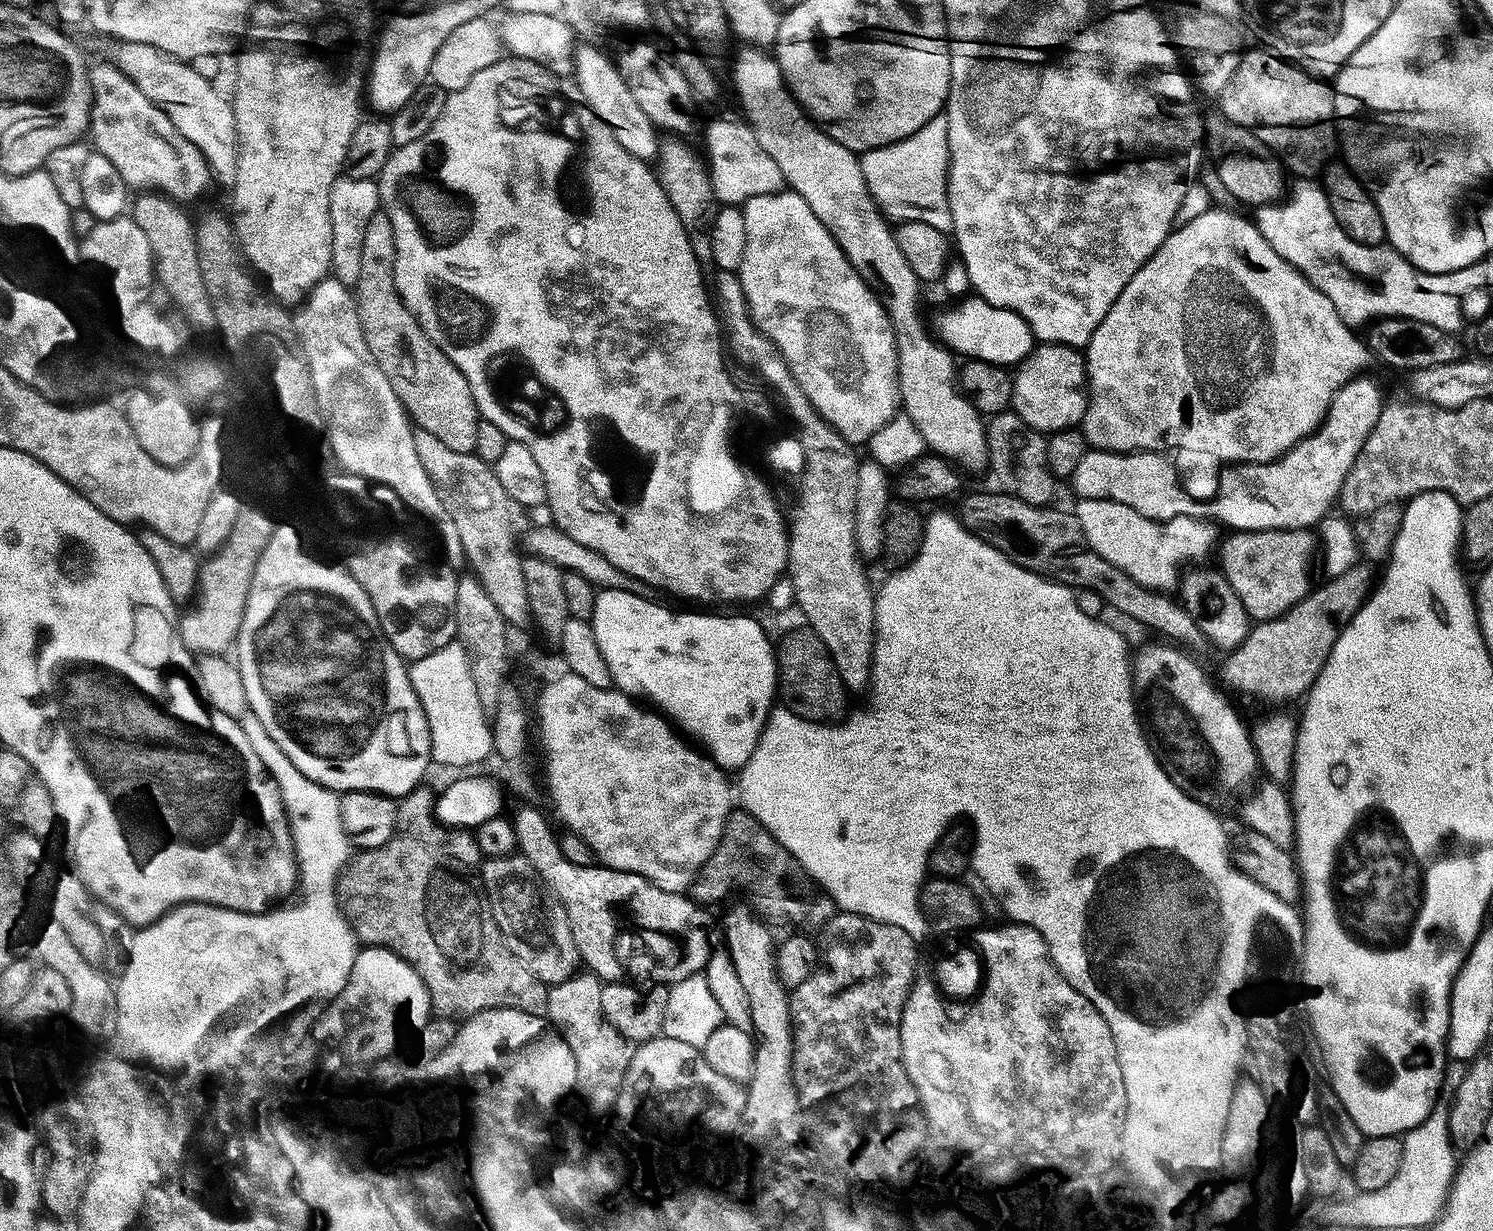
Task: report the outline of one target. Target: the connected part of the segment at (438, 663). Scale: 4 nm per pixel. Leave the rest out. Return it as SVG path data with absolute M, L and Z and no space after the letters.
M454 642L438 654L430 654L430 658L422 658L411 665L412 685L422 702L422 710L426 710L426 718L430 722L430 738L432 739L432 759L444 768L472 768L483 760L493 759L492 726L490 717L482 710L482 702L478 702L478 690L474 687L474 674L470 670L470 658L463 644Z

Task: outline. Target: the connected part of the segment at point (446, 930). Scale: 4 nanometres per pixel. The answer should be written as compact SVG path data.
M421 786L406 797L399 801L400 817L398 818L398 826L394 838L386 846L382 846L378 850L370 850L369 852L361 851L359 854L353 855L349 865L345 868L340 880L336 884L336 899L340 905L340 911L344 913L344 917L352 923L352 928L356 931L356 938L361 945L370 948L388 948L394 954L398 954L398 958L402 958L413 968L418 974L418 978L422 978L422 982L426 986L426 990L432 999L433 1011L444 1010L444 1000L450 1000L450 982L446 980L446 972L442 968L442 960L450 960L454 958L454 950L450 950L454 946L454 926L460 926L460 922L480 922L480 920L489 920L492 916L492 906L487 896L482 891L481 881L478 879L478 873L482 868L482 853L477 844L477 837L468 830L453 830L443 827L437 823L434 815L437 797L432 794L428 786Z

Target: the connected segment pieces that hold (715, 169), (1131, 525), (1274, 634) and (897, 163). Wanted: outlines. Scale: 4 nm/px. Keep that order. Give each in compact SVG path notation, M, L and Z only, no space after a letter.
M720 116L708 124L704 132L704 148L708 151L706 171L712 180L712 190L717 201L724 206L743 206L754 198L777 196L785 191L784 175L778 162L762 150L758 134L747 120L732 116Z
M1080 500L1077 505L1074 515L1082 526L1082 534L1086 534L1086 542L1090 542L1090 546L1098 554L1102 554L1106 562L1118 566L1118 570L1130 574L1134 582L1155 592L1171 593L1182 579L1182 566L1188 562L1200 562L1211 553L1213 555L1220 542L1219 527L1206 518L1183 516L1167 521L1147 520L1142 514L1130 510L1130 506L1122 506L1113 500Z
M1357 562L1346 574L1331 577L1324 584L1309 592L1294 610L1287 612L1280 620L1265 620L1257 623L1249 631L1247 640L1241 648L1231 651L1228 661L1224 664L1224 680L1236 692L1244 696L1257 696L1268 704L1288 704L1291 700L1307 697L1316 684L1316 680L1322 674L1330 654L1334 654L1334 646L1338 638L1344 632L1344 627L1358 614L1358 610L1368 600L1374 591L1374 576L1364 565Z
M941 114L918 134L897 144L863 153L860 165L866 186L880 211L897 225L924 222L945 233L952 232L948 209L948 163L950 162L950 122Z

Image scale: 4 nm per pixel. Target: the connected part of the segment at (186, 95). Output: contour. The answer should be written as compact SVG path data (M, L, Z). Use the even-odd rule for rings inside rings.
M121 42L106 44L103 59L122 70L122 74L126 74L126 78L130 78L130 82L134 82L134 86L138 86L138 90L150 98L150 102L154 102L168 115L178 134L196 146L208 160L213 177L219 183L221 180L227 186L235 185L240 147L236 133L236 115L229 97L224 97L213 81L202 78L191 63L177 60L175 56L154 46Z

